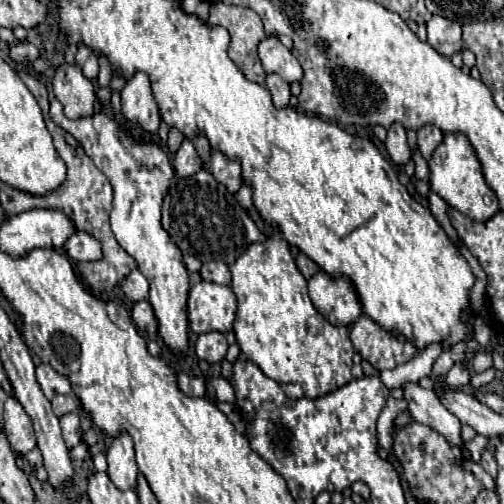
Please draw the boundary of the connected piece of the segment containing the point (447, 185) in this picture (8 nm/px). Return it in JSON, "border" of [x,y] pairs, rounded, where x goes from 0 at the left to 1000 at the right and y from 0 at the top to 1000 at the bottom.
{"border":[[[887,264],[875,288],[859,300],[859,312],[851,315],[851,363],[855,379],[867,383],[891,411],[915,419],[942,438],[966,438],[990,419],[990,399],[958,351],[942,296],[915,264]]]}

